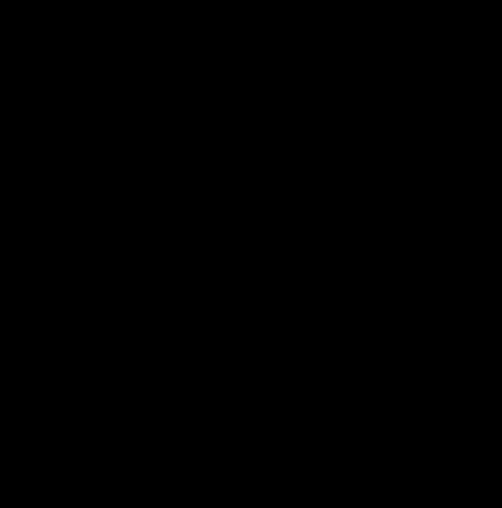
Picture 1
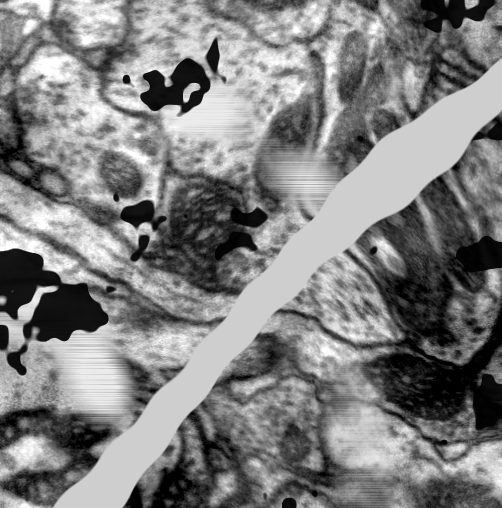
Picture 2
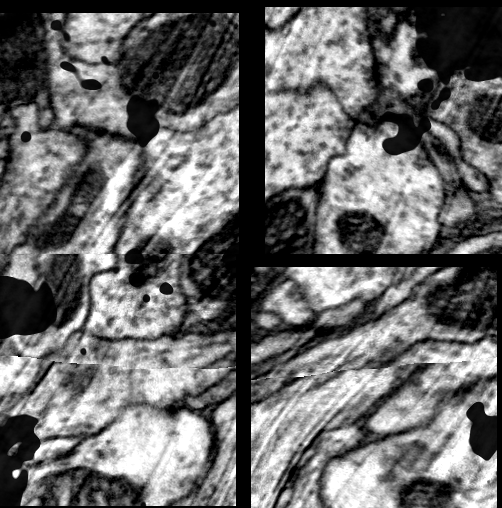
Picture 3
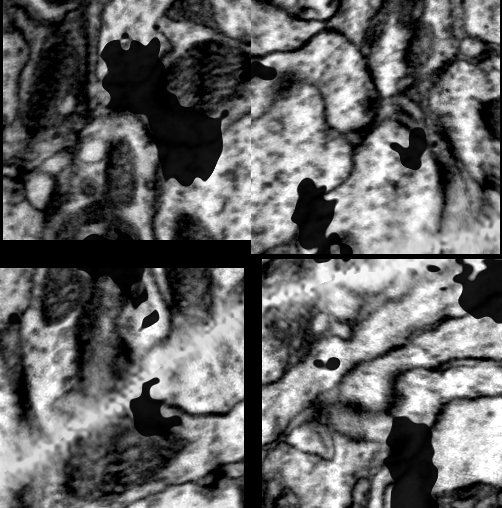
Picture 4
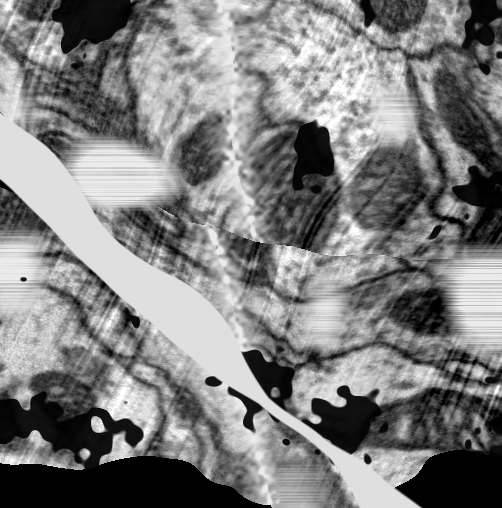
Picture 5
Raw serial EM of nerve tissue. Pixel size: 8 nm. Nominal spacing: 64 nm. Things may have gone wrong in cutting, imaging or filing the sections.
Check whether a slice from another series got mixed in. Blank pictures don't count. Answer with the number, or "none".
none

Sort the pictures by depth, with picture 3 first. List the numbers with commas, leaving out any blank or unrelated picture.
3, 5, 4, 2

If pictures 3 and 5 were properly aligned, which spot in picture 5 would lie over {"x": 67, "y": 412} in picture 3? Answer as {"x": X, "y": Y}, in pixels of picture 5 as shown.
{"x": 450, "y": 338}

